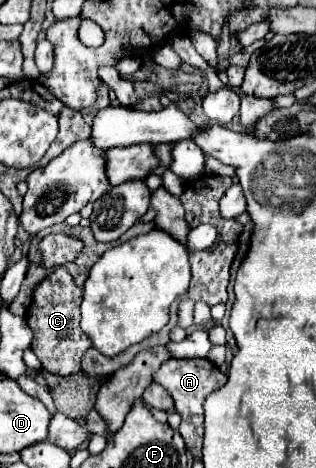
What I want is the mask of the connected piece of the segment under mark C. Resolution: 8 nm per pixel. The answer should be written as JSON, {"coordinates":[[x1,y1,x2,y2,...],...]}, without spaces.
{"coordinates":[[64,268,52,270,34,290,26,322,34,330,32,350,38,356,42,368,50,374,70,376,80,372,82,354,92,346,92,340,80,330,80,302,82,290,74,284,72,276]]}

